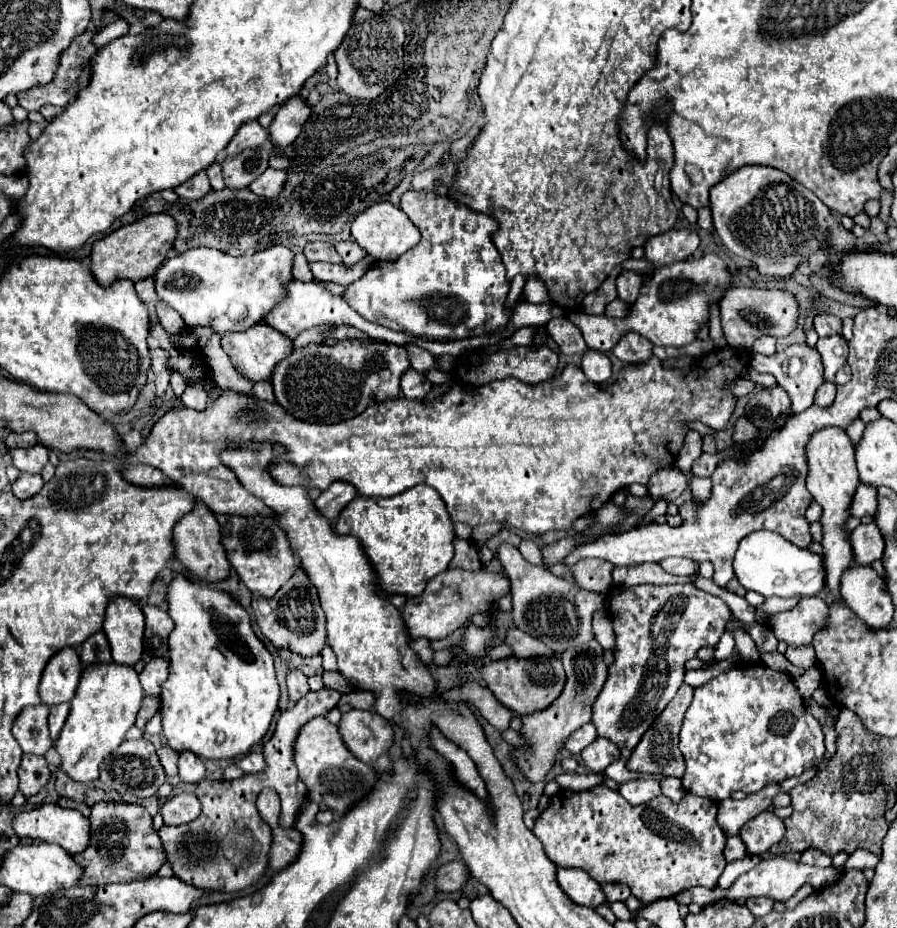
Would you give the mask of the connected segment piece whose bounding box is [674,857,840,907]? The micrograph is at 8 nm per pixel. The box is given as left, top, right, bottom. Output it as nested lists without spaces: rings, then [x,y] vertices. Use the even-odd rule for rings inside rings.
[[[768,857],[768,859],[762,859],[754,869],[750,869],[748,873],[740,875],[732,887],[728,889],[720,889],[720,887],[714,887],[714,889],[702,889],[702,887],[694,887],[694,889],[686,889],[682,891],[676,899],[678,905],[690,905],[690,903],[698,903],[700,907],[704,905],[710,905],[710,903],[718,903],[722,899],[730,899],[730,901],[738,901],[738,899],[750,899],[750,897],[768,897],[768,899],[774,899],[774,901],[788,901],[802,885],[812,885],[814,889],[822,889],[826,885],[832,885],[836,879],[840,877],[840,869],[834,869],[834,867],[826,867],[826,869],[820,869],[820,867],[810,867],[810,865],[804,865],[804,863],[798,863],[798,861],[792,861],[792,859],[786,859],[786,857]]]

